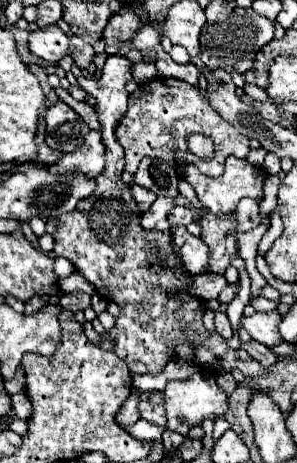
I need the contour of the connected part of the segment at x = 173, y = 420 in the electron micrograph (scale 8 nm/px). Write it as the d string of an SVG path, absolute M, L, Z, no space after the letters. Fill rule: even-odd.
M196 372L192 374L186 382L168 382L166 390L166 418L168 418L168 428L174 432L180 432L182 436L188 436L190 430L198 424L202 424L206 418L220 418L228 412L230 400L226 392L216 384L214 376L210 372ZM184 418L184 420L180 420Z

